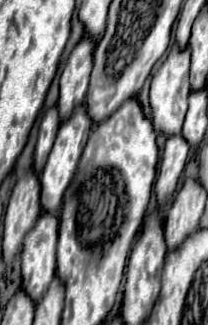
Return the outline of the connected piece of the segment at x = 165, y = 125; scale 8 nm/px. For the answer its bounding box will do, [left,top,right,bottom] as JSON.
[150,45,190,137]

